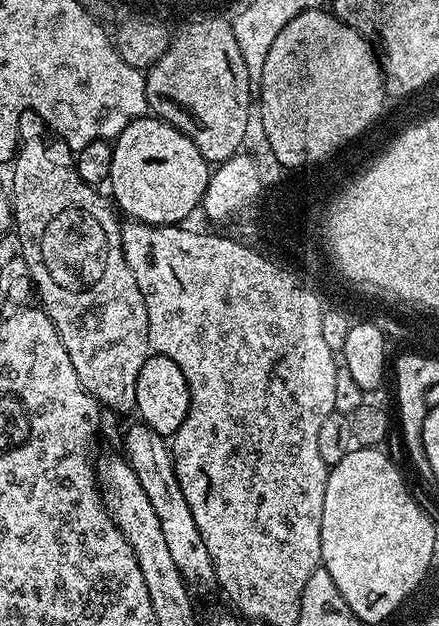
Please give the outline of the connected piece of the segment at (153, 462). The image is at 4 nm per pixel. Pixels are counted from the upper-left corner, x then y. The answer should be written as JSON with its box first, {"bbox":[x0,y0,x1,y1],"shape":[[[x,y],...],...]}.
{"bbox":[123,423,216,593],"shape":[[[134,423],[128,426],[127,437],[123,440],[127,447],[125,459],[131,465],[133,474],[137,474],[141,490],[145,490],[145,495],[149,497],[149,503],[157,514],[157,522],[161,522],[161,531],[173,563],[177,565],[177,570],[181,570],[183,580],[192,593],[216,591],[213,558],[209,558],[209,550],[205,550],[201,530],[197,530],[197,522],[193,522],[193,510],[189,510],[189,502],[185,502],[185,493],[181,491],[181,482],[177,482],[168,441],[158,436],[147,424]]]}

